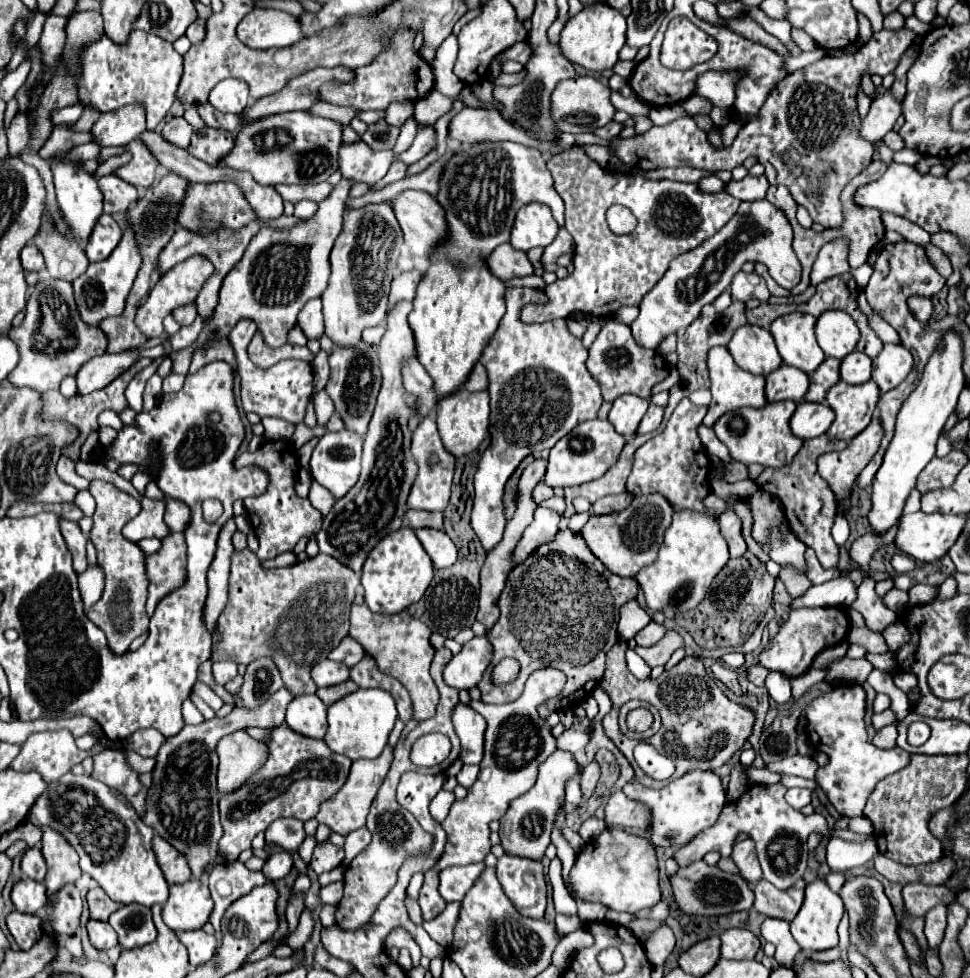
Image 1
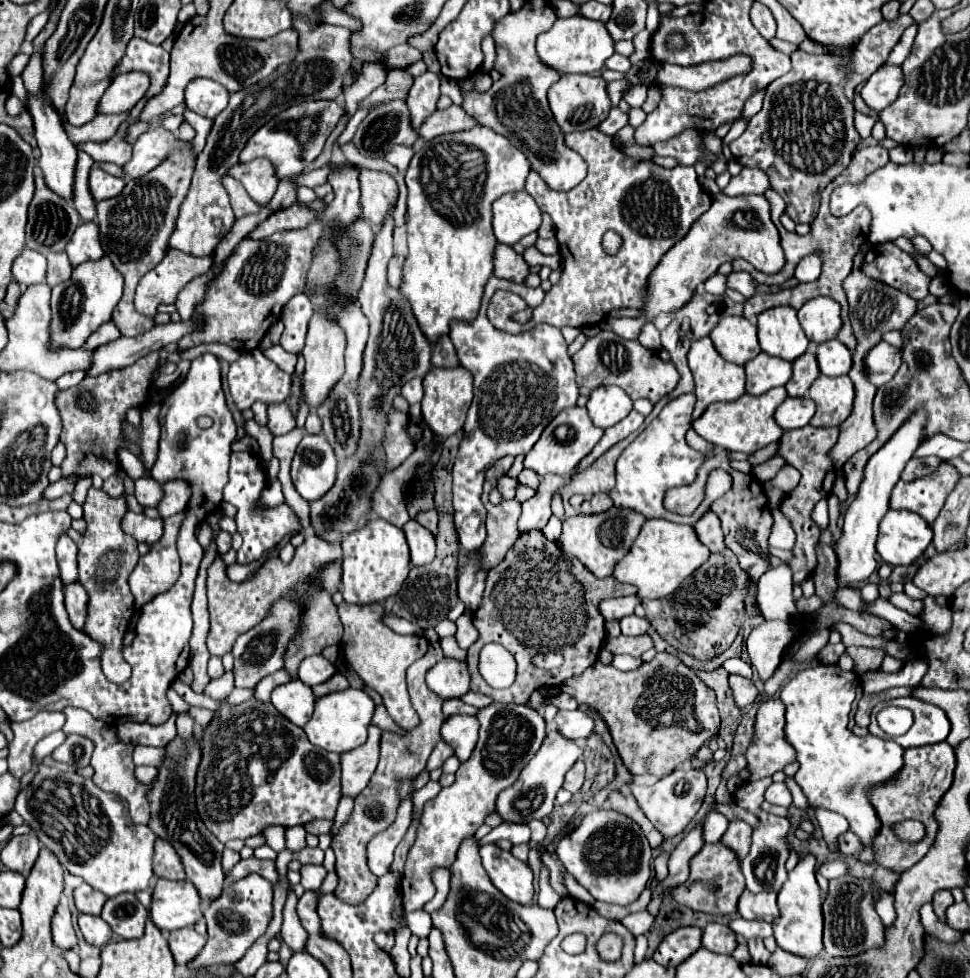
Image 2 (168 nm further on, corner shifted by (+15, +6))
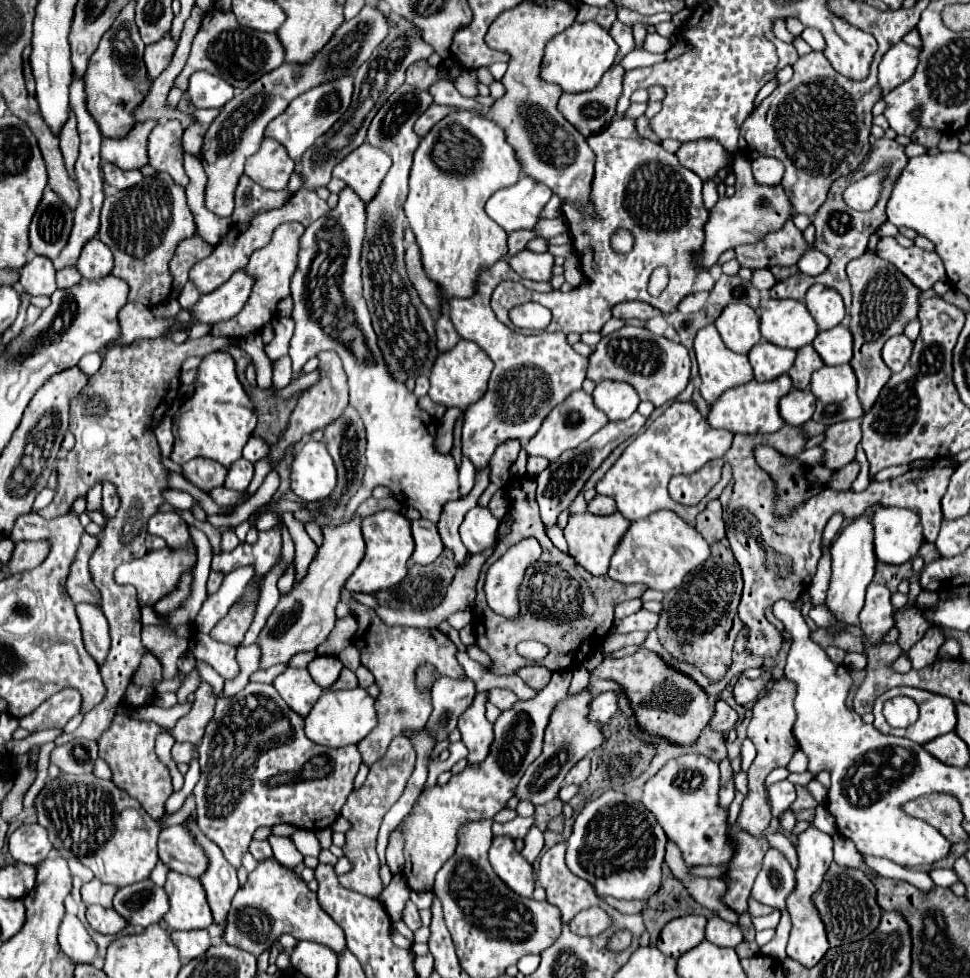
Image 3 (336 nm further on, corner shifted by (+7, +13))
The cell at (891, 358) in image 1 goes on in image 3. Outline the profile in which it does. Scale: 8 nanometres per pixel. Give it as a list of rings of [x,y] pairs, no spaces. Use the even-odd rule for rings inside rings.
[[[905,334],[893,336],[885,342],[883,360],[891,368],[891,372],[901,372],[903,370],[903,366],[907,364],[907,360],[911,356],[911,348],[913,348],[913,342]]]

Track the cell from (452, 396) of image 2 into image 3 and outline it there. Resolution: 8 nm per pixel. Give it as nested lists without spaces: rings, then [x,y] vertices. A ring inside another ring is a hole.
[[[459,340],[457,346],[453,346],[449,352],[443,352],[435,360],[433,372],[429,376],[431,380],[429,398],[437,404],[445,404],[447,408],[459,406],[461,410],[465,410],[469,404],[473,404],[485,394],[491,370],[493,370],[491,358],[477,344],[473,344],[471,340]]]

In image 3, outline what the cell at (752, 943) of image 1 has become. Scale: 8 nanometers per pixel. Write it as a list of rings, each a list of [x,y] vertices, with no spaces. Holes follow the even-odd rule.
[[[709,918],[705,928],[705,940],[713,942],[715,946],[735,948],[739,942],[743,942],[743,934],[737,924],[725,922],[721,918]]]

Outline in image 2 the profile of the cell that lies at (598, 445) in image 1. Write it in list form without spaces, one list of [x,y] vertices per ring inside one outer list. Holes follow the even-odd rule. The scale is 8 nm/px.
[[[571,407],[561,411],[543,431],[541,439],[533,445],[533,449],[525,455],[525,467],[533,469],[539,477],[545,475],[571,475],[583,457],[587,457],[597,441],[603,437],[603,429],[595,427],[589,419],[589,413],[585,407]]]

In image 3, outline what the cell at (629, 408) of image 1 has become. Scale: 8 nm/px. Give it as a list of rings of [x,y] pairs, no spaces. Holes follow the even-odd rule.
[[[605,380],[597,384],[593,392],[593,400],[595,406],[603,410],[609,420],[625,420],[639,406],[639,398],[633,386],[625,382],[613,382],[613,380]]]

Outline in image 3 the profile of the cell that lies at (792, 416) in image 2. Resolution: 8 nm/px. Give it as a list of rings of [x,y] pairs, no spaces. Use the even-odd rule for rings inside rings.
[[[791,390],[785,398],[779,402],[779,414],[785,420],[785,424],[791,426],[801,426],[807,420],[811,420],[815,410],[815,396],[811,392],[801,392],[801,390]]]

